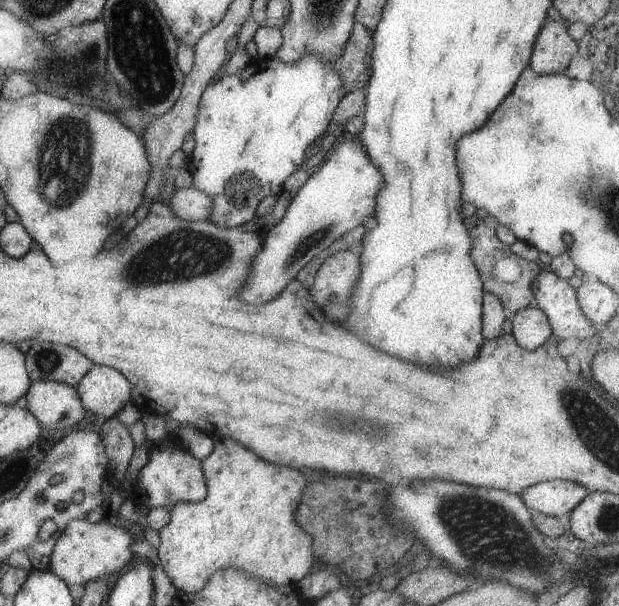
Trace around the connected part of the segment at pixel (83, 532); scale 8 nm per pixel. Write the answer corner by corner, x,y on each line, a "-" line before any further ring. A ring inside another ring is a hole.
106,519
94,524
83,520
69,520
52,547
49,571
67,585
83,587
86,581
119,571
123,565
129,563
138,549
135,542
136,539
127,530
109,525

